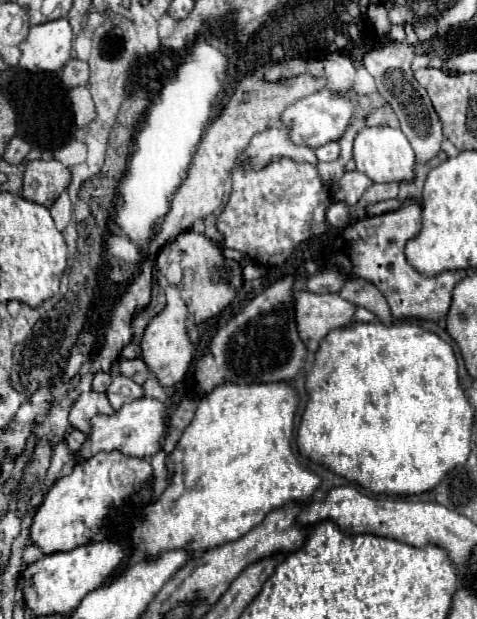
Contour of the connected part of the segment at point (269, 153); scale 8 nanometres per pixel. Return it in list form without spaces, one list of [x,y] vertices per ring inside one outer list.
[[[271,127],[259,135],[255,135],[243,155],[243,159],[249,159],[253,167],[263,167],[265,163],[289,157],[297,163],[317,163],[315,149],[305,147],[305,145],[295,145],[289,139],[289,131],[285,127]]]

